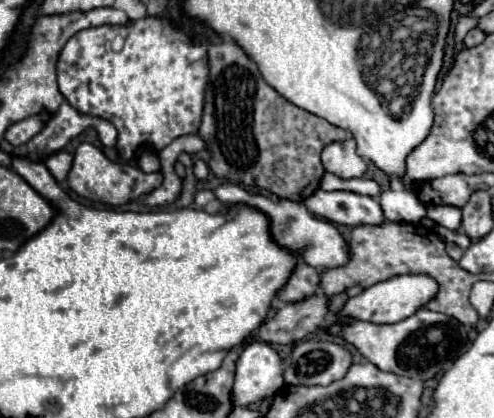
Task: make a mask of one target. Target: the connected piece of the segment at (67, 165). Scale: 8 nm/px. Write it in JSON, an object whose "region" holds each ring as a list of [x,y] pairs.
{"region":[[[63,150],[63,152],[57,152],[55,156],[49,156],[45,160],[45,164],[47,164],[49,172],[55,176],[55,180],[63,182],[63,180],[67,180],[67,174],[71,170],[71,160],[73,160],[73,156]]]}

